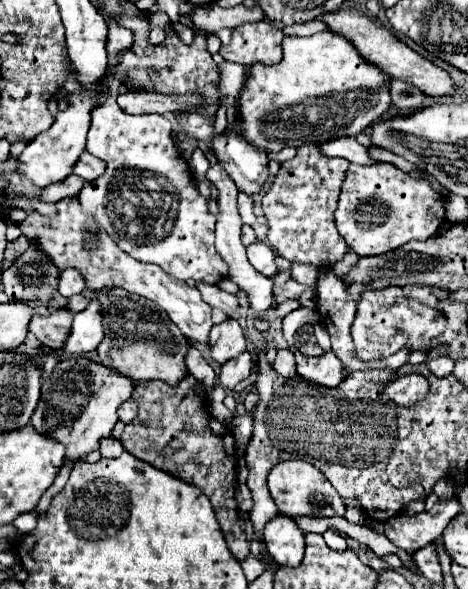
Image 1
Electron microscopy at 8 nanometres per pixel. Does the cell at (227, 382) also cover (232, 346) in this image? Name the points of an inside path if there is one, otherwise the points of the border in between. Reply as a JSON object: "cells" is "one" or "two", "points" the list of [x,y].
{"cells":"two","points":[[222,365],[225,364],[225,362],[228,362],[229,360],[232,360],[233,358],[240,356],[243,352],[246,351]]}

